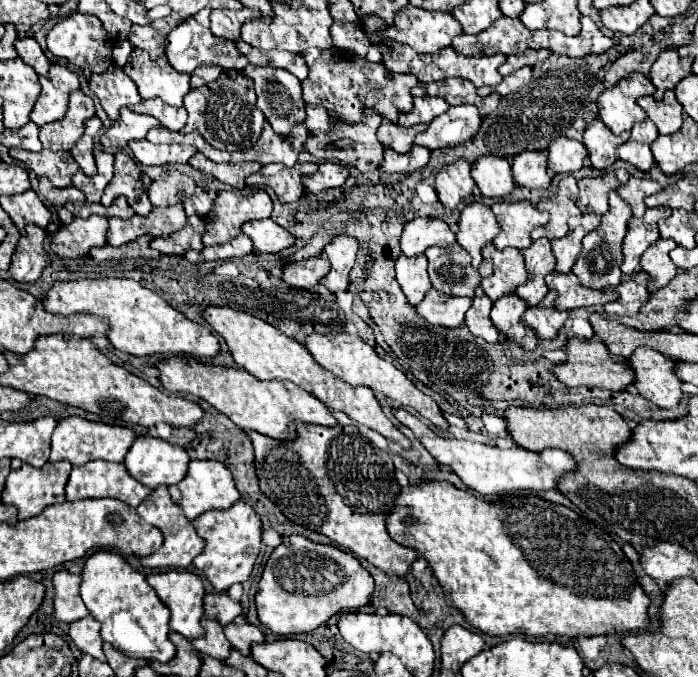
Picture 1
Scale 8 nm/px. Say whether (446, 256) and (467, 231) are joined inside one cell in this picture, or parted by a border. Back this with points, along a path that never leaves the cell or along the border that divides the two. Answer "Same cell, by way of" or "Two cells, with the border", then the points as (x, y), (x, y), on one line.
Two cells, with the border (456, 242), (458, 242), (469, 253), (469, 258), (471, 258), (471, 264), (473, 268), (480, 268), (483, 259)

